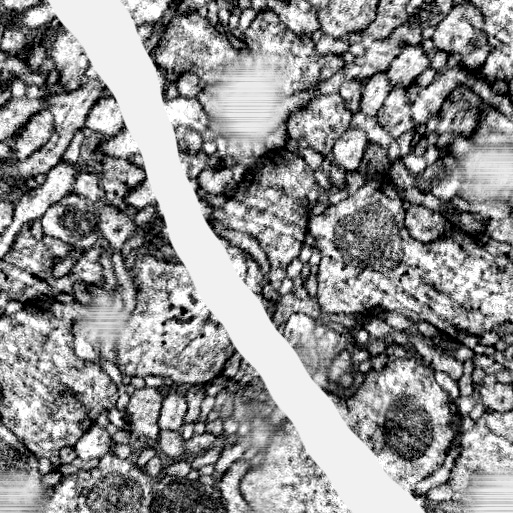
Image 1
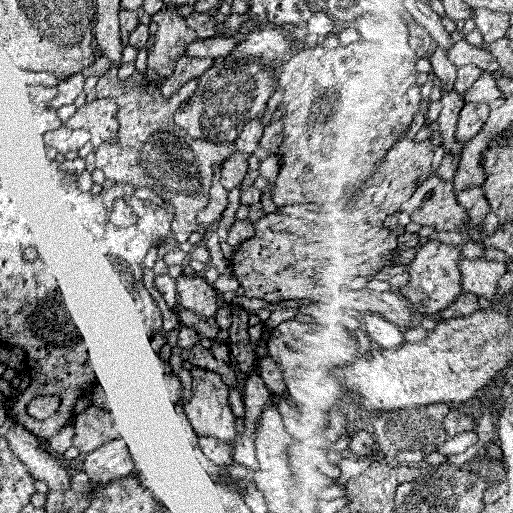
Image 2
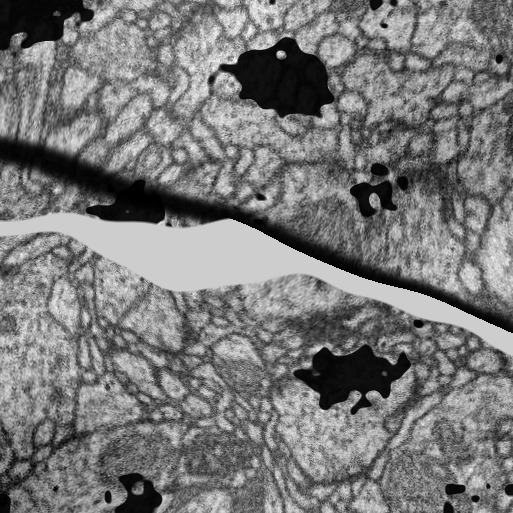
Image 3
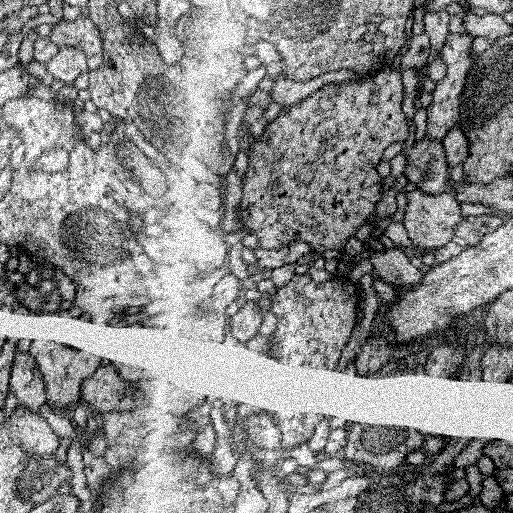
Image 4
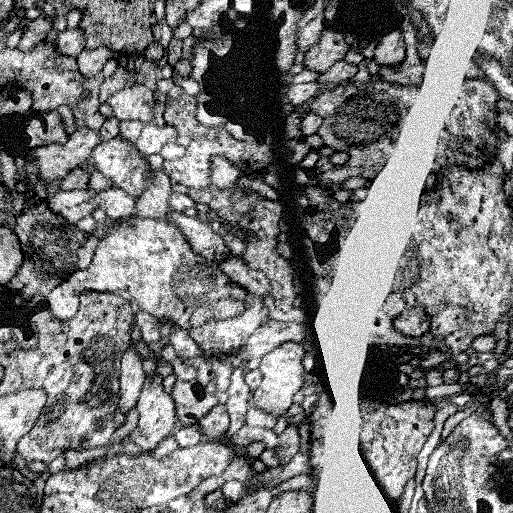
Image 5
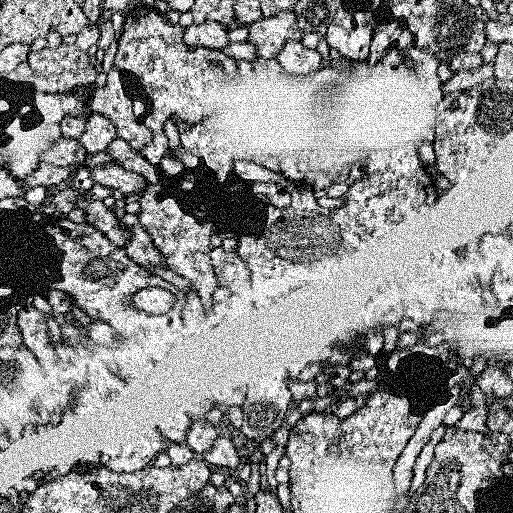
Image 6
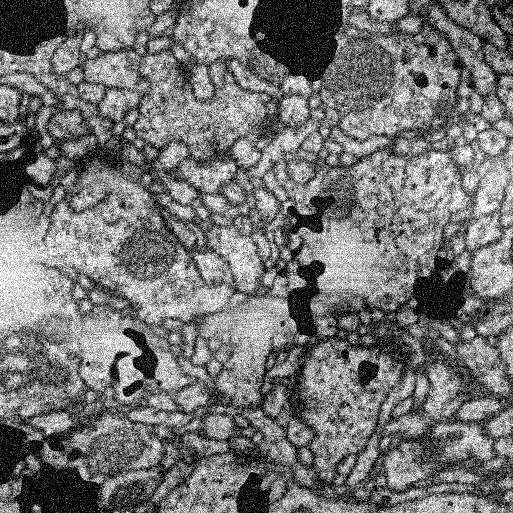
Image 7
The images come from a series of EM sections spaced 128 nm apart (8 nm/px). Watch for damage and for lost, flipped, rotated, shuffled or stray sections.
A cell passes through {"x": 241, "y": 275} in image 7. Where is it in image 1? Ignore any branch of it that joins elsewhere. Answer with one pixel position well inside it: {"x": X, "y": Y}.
{"x": 273, "y": 203}

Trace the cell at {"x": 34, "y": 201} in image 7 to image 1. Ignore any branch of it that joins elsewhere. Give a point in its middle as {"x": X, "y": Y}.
{"x": 26, "y": 273}

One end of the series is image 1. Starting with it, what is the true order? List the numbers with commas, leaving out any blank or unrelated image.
1, 3, 6, 5, 7, 4, 2

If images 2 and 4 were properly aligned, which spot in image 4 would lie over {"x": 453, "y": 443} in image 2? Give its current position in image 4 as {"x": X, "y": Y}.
{"x": 412, "y": 446}

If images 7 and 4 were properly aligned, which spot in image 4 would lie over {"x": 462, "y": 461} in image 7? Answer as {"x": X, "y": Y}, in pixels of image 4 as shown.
{"x": 410, "y": 452}

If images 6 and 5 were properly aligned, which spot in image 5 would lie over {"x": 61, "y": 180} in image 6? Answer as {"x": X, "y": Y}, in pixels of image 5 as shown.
{"x": 121, "y": 182}

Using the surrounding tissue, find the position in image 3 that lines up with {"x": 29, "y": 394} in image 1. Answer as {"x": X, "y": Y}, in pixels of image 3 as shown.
{"x": 8, "y": 353}

